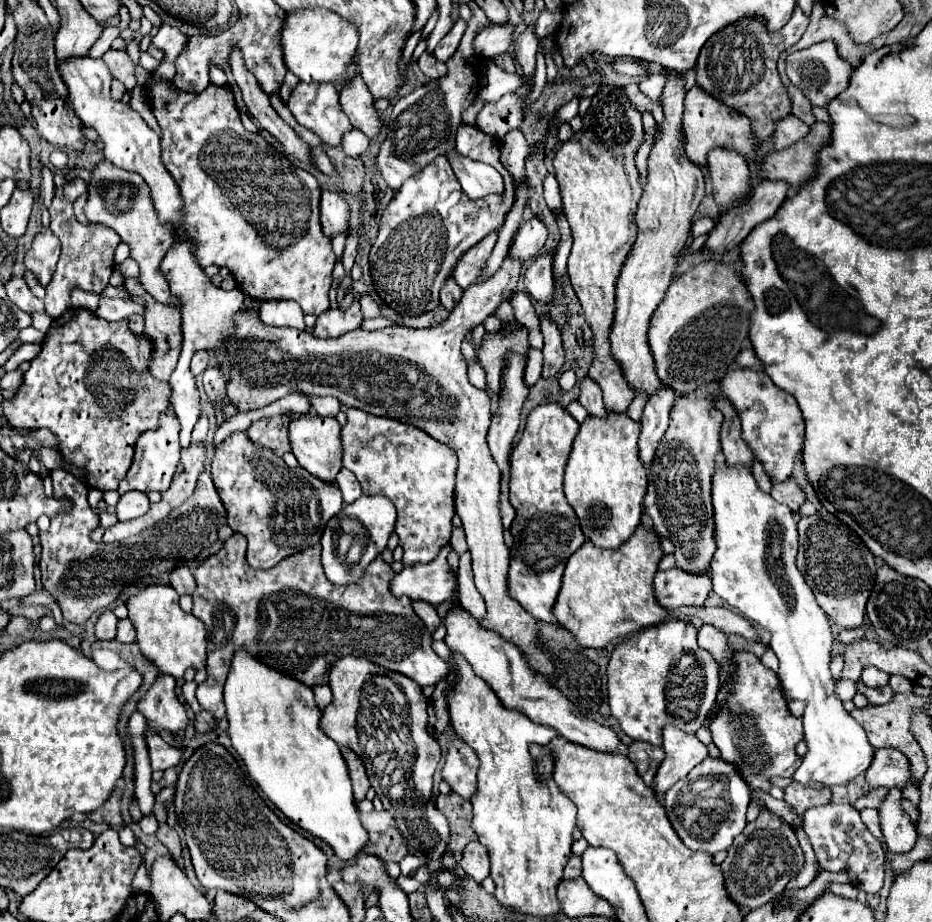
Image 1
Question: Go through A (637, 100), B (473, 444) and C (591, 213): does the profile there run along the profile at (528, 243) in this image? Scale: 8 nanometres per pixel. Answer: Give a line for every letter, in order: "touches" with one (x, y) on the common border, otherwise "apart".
A: apart
B: touches (516, 260)
C: apart

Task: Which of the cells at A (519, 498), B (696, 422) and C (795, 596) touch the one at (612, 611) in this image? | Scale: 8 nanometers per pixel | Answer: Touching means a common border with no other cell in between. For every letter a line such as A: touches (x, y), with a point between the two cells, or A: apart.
A: touches (561, 584)
B: touches (657, 532)
C: touches (744, 617)

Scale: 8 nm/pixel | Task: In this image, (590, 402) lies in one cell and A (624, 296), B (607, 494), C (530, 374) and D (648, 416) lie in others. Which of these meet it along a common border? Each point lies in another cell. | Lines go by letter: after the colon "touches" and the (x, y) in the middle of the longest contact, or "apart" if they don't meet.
A: apart
B: touches (598, 416)
C: apart
D: apart

